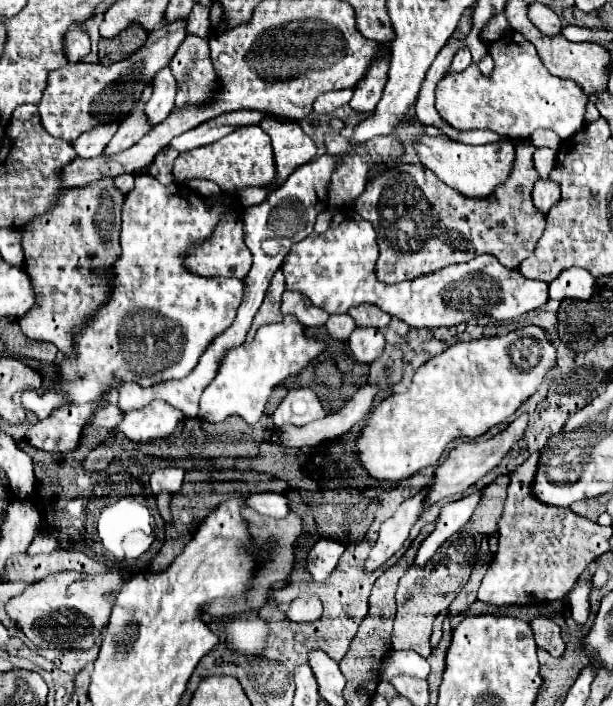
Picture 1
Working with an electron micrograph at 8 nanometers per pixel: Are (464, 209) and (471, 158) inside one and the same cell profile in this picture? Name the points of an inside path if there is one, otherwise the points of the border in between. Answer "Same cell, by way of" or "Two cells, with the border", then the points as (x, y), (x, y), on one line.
Two cells, with the border (430, 170), (441, 182), (451, 187), (452, 191), (457, 191), (468, 199), (487, 199), (489, 196), (494, 195), (496, 189), (509, 176)

